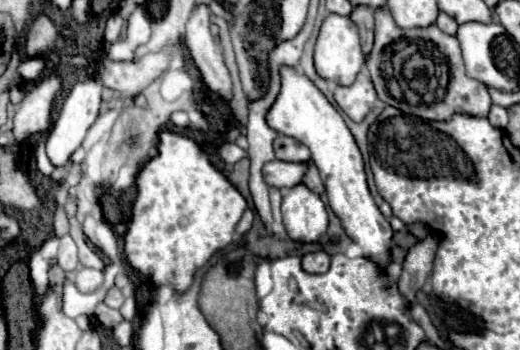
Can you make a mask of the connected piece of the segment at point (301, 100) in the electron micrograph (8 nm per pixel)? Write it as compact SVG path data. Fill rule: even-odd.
M281 67L281 93L273 103L271 111L267 113L267 123L277 133L289 135L309 147L311 159L317 165L321 179L325 181L329 207L339 217L341 227L351 237L351 241L363 249L365 259L375 261L381 271L387 271L391 263L393 229L369 193L363 157L339 111L309 81L309 77L291 67Z

